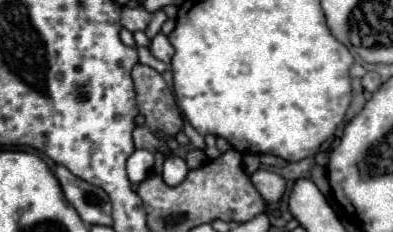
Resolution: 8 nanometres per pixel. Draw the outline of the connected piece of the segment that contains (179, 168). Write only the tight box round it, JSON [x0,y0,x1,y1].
[162,156,188,186]

